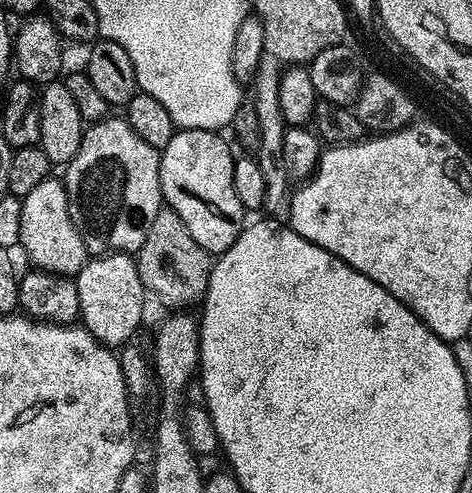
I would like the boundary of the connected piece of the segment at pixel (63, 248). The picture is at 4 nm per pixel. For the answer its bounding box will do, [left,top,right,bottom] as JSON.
[19,175,85,275]

